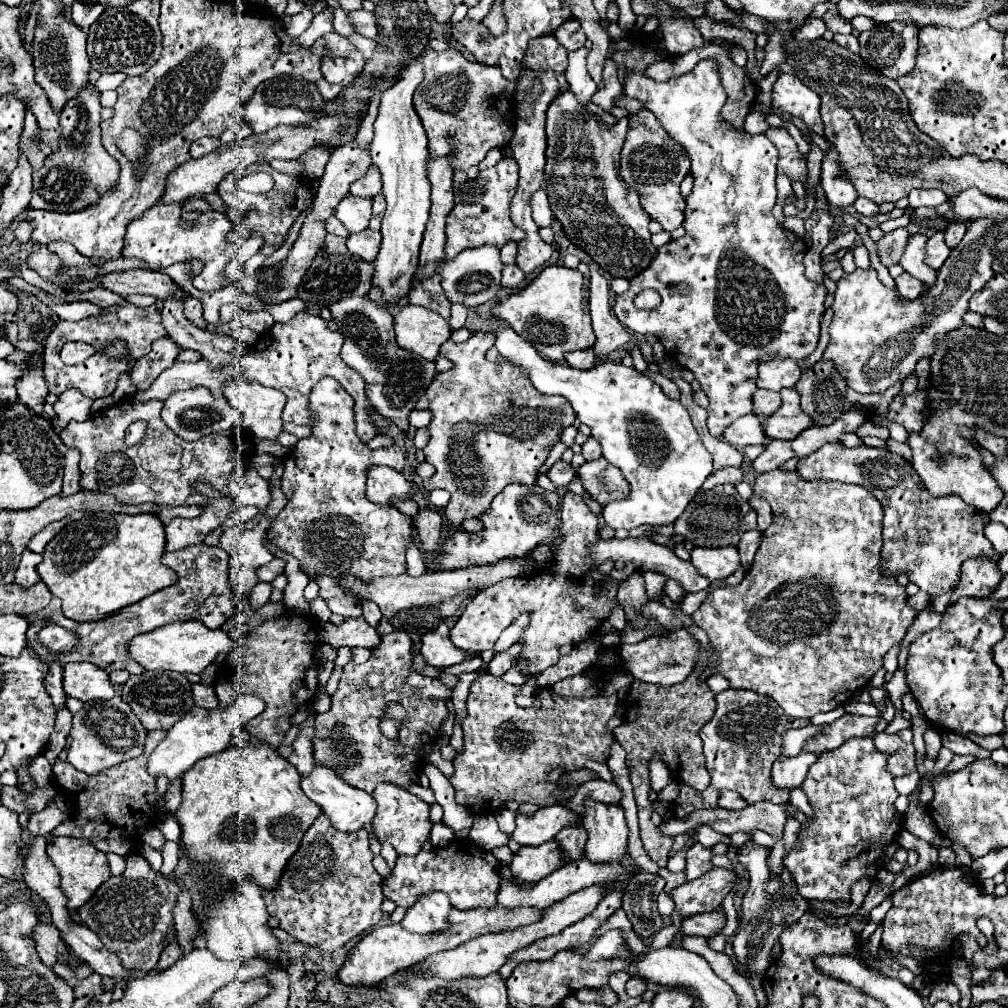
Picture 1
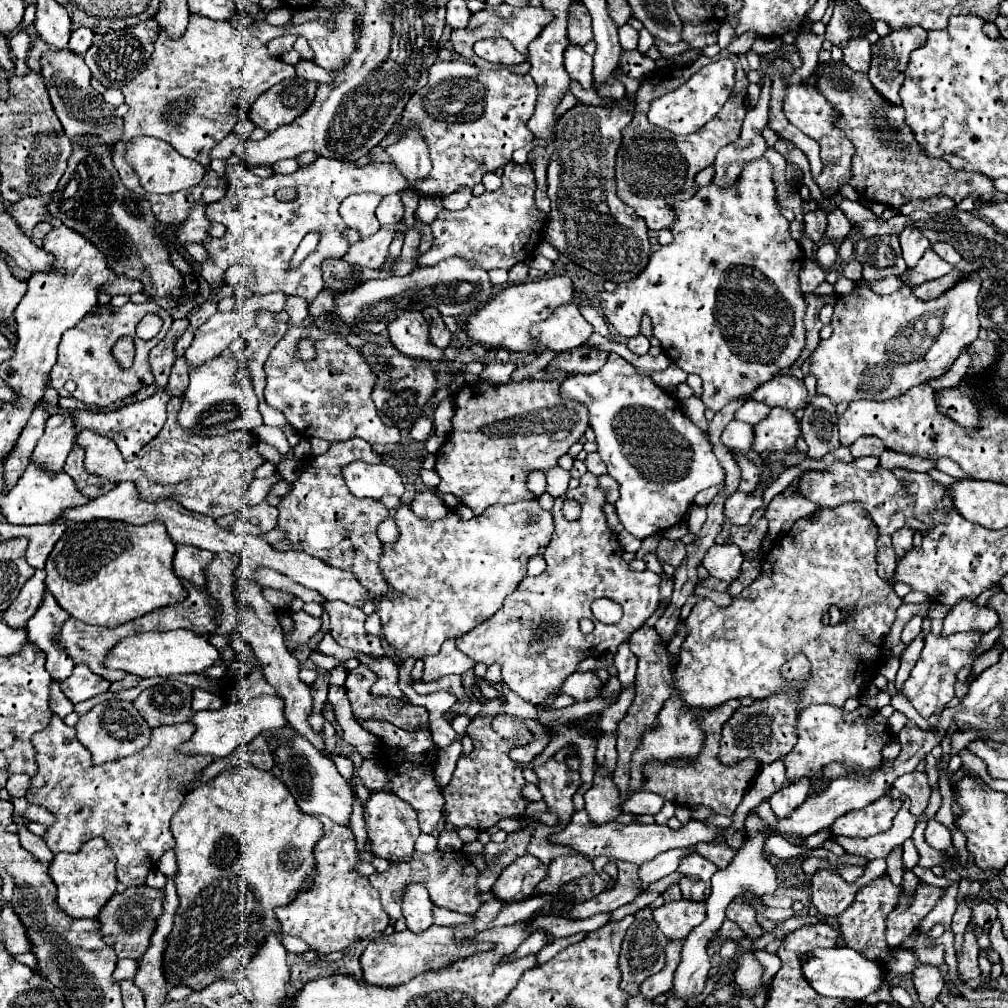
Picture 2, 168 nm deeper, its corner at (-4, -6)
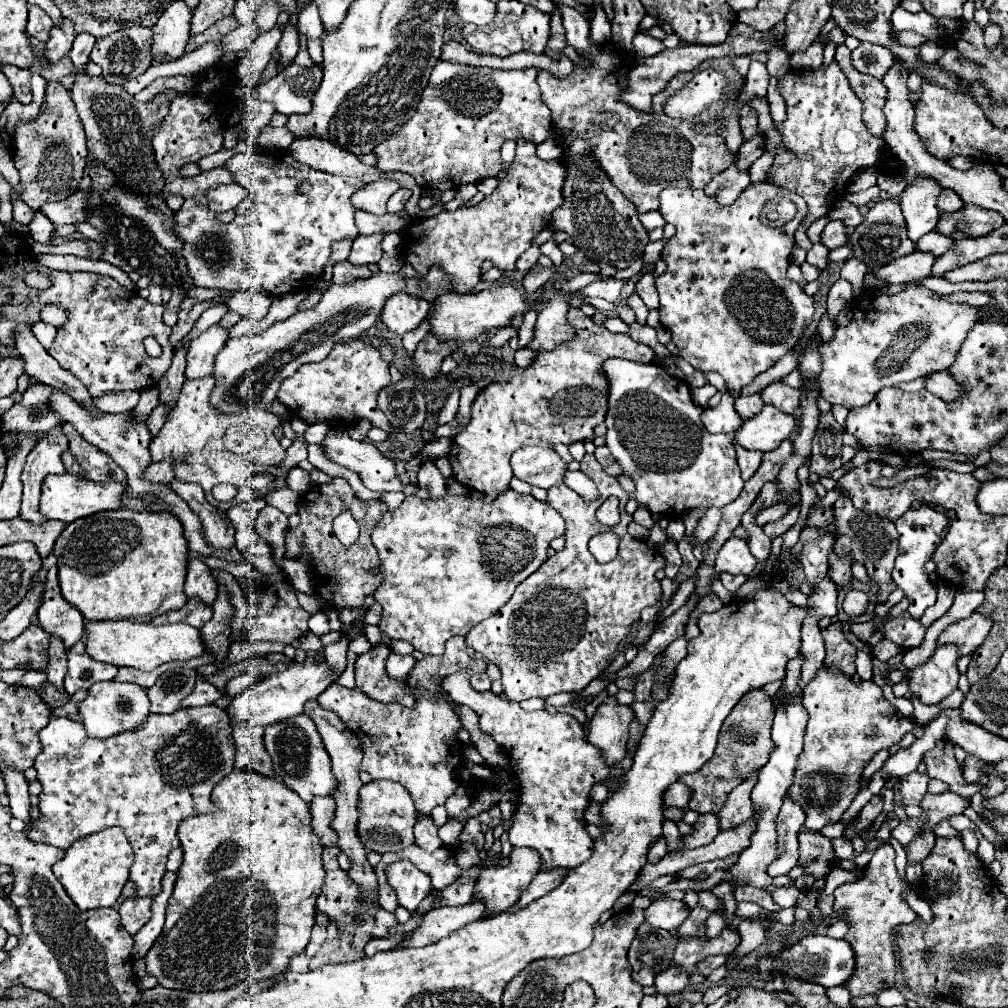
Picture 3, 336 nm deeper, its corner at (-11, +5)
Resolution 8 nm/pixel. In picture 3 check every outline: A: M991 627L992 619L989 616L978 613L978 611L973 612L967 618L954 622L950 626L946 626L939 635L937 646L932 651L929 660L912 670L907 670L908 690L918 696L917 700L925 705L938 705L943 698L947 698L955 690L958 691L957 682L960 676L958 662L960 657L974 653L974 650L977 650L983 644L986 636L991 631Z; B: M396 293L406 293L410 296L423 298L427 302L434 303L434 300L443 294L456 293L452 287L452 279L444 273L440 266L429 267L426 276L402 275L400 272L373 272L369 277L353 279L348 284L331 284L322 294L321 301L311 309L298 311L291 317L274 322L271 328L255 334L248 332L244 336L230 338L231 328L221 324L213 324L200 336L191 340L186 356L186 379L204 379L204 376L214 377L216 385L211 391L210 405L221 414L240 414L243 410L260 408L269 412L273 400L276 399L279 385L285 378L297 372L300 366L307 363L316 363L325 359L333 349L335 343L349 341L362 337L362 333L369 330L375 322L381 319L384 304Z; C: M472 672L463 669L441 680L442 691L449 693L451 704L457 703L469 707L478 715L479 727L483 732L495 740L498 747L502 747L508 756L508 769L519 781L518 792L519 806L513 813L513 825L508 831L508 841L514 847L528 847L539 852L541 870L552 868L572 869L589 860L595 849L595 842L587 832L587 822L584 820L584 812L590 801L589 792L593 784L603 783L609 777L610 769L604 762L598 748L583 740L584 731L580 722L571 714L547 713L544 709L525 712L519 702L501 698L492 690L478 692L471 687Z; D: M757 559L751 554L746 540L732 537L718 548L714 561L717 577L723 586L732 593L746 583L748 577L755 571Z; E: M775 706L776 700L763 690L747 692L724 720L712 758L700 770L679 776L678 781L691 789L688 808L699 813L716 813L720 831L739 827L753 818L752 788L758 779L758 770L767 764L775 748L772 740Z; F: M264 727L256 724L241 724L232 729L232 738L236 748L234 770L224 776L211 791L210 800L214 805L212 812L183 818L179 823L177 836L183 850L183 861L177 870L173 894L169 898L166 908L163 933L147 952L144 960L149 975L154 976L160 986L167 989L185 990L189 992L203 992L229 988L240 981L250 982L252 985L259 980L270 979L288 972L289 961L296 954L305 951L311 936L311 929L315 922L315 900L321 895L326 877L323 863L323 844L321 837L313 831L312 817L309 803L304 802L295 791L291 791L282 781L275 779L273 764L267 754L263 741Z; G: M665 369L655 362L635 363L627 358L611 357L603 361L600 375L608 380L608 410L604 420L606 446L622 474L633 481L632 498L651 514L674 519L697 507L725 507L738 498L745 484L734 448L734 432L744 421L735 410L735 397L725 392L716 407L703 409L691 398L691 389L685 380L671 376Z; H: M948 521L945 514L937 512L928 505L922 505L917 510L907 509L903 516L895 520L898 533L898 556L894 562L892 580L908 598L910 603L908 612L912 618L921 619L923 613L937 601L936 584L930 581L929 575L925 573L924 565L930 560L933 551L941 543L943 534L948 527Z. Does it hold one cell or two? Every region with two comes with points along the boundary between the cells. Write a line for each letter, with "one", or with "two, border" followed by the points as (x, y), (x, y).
A: two, border (937, 643), (952, 643), (957, 648), (959, 657)
B: two, border (230, 339), (215, 354), (212, 374)
C: one
D: two, border (717, 574), (722, 571), (728, 571), (730, 573), (744, 574), (747, 577)
E: two, border (757, 772), (752, 772), (741, 783), (733, 787), (716, 813)
F: two, border (234, 769), (247, 769), (274, 777)
G: two, border (703, 409), (701, 421), (708, 431), (729, 433), (732, 436)
H: one

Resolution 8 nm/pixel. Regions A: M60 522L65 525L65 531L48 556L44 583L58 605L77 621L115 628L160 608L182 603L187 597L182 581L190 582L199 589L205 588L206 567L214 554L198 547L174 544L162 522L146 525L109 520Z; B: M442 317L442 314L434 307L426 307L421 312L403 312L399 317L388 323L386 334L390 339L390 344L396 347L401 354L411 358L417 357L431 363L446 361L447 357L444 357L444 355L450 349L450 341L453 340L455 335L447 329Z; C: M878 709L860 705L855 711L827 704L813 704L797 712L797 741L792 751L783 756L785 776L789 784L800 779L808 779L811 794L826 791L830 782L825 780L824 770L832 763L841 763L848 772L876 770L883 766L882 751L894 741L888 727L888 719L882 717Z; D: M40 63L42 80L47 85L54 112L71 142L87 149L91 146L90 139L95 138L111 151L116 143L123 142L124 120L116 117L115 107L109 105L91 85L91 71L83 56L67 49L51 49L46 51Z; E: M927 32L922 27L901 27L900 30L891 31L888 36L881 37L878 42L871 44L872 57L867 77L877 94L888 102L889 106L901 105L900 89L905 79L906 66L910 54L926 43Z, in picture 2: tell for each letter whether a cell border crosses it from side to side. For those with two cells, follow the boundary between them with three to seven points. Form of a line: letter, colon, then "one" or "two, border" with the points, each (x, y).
A: two, border (176, 544), (172, 567), (173, 572), (182, 580)
B: two, border (421, 311), (422, 316), (427, 321), (428, 340), (446, 351)
C: one
D: one
E: one

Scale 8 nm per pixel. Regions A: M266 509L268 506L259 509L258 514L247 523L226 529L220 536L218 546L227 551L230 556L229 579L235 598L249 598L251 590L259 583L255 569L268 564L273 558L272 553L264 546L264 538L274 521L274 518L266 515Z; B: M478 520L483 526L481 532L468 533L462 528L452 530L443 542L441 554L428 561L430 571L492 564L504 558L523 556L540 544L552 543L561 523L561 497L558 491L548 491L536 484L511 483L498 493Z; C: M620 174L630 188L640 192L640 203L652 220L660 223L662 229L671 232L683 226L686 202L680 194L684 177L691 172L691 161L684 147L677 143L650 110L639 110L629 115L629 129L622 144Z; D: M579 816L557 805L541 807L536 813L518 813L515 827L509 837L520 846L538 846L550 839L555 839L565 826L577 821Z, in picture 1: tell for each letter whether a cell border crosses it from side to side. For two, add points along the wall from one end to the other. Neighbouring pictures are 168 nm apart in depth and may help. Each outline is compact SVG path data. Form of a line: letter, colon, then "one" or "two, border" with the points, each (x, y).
A: one
B: one
C: one
D: one

